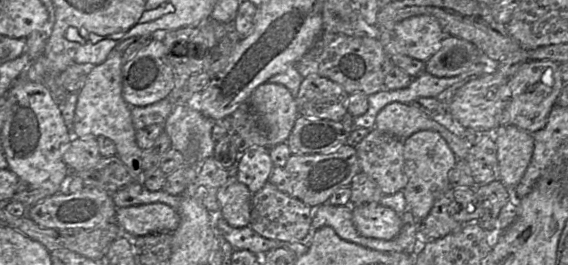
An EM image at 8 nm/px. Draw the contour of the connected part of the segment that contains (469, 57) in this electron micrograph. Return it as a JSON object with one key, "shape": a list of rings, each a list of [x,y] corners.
{"shape":[[[444,36],[439,50],[425,61],[425,72],[436,77],[458,76],[481,60],[482,53],[473,43]]]}

